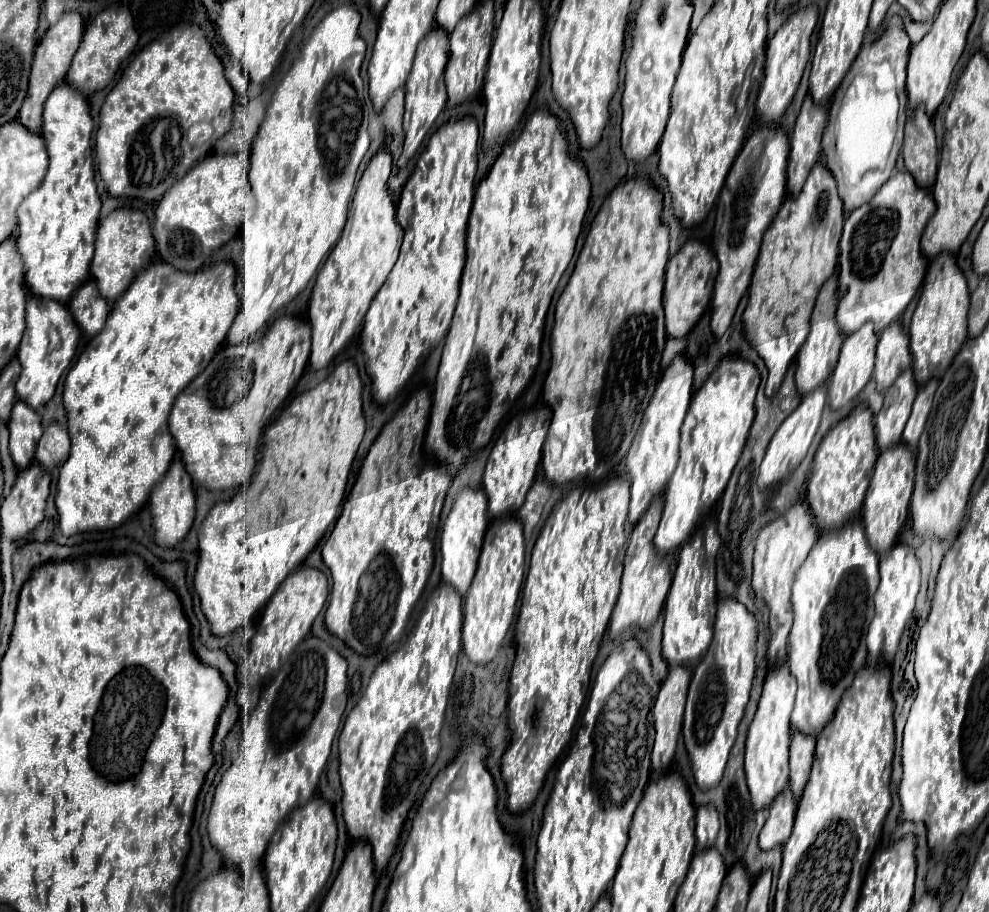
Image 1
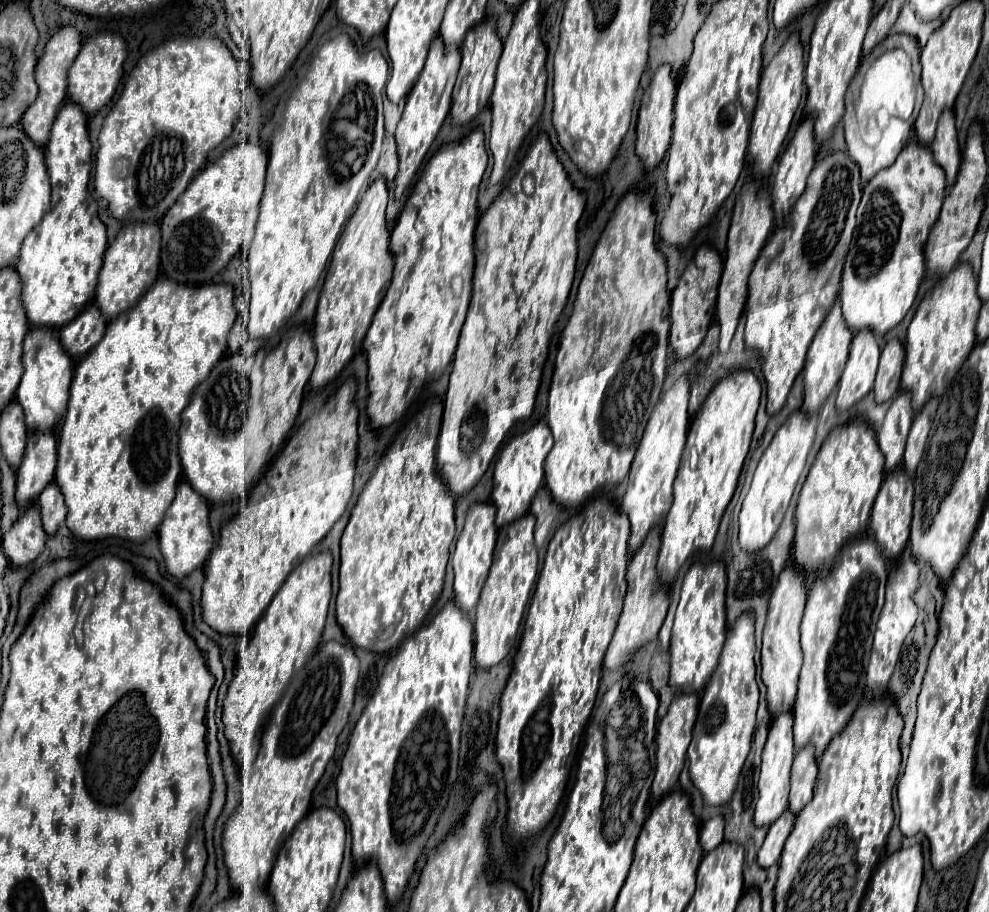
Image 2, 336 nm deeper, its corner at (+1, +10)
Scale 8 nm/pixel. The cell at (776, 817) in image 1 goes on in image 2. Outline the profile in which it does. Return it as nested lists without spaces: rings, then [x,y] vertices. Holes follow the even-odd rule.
[[[787,809],[771,827],[769,827],[769,833],[765,837],[765,843],[763,847],[759,849],[759,865],[763,869],[771,867],[773,863],[779,861],[781,857],[781,851],[783,851],[783,845],[785,845],[785,839],[789,837],[791,829],[793,829],[793,823],[795,823],[795,815]]]

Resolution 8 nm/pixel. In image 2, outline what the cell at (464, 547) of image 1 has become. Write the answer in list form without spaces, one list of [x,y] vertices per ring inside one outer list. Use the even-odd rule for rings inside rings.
[[[475,503],[465,519],[465,527],[457,539],[455,553],[451,555],[453,569],[455,569],[455,603],[465,613],[473,613],[477,607],[477,599],[481,593],[481,587],[487,579],[491,561],[493,561],[493,549],[497,541],[497,527],[495,527],[495,507],[493,503]]]

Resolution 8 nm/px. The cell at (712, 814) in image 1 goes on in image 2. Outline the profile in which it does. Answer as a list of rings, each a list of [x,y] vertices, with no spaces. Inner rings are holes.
[[[713,817],[709,819],[703,829],[701,829],[701,835],[699,835],[699,843],[701,847],[705,849],[705,853],[713,851],[717,845],[721,845],[723,841],[723,817]]]

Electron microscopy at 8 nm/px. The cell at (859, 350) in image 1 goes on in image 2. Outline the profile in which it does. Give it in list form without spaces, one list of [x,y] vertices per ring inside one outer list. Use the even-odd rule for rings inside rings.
[[[859,331],[853,337],[849,361],[839,381],[839,393],[837,393],[839,411],[851,409],[873,389],[879,355],[881,355],[881,349],[875,341],[873,331]]]

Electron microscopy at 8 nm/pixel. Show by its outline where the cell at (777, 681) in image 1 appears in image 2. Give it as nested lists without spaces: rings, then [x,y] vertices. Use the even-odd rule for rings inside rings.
[[[783,713],[773,719],[767,745],[763,749],[763,763],[761,763],[761,777],[759,777],[759,801],[755,805],[755,815],[753,823],[757,827],[769,827],[781,811],[787,809],[787,797],[789,797],[789,773],[791,773],[791,763],[795,757],[793,749],[793,715]]]

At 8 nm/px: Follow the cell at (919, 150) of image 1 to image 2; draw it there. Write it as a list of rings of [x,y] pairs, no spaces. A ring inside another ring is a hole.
[[[945,109],[939,125],[935,141],[931,143],[931,151],[935,161],[945,169],[947,173],[947,187],[951,187],[957,179],[959,165],[961,165],[961,149],[957,141],[957,127],[955,127],[955,115],[951,109]]]

